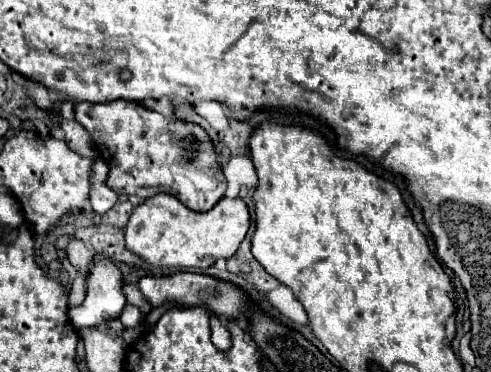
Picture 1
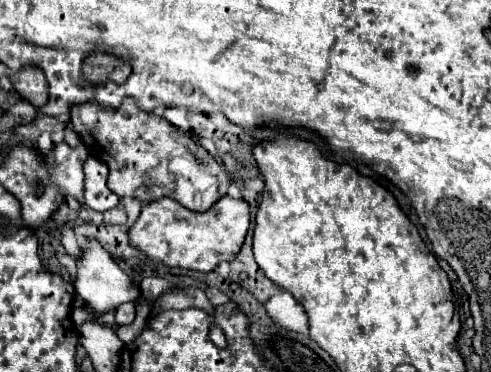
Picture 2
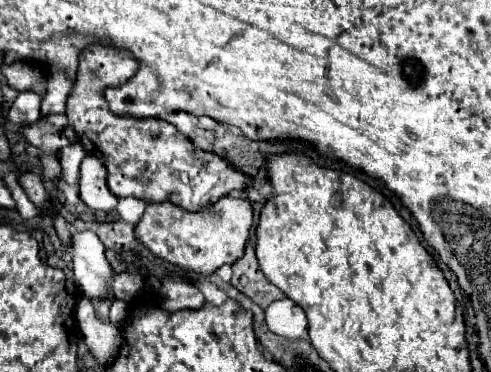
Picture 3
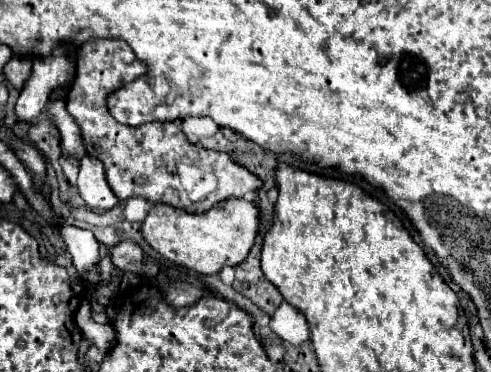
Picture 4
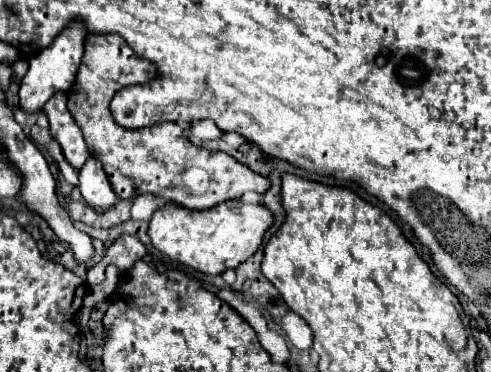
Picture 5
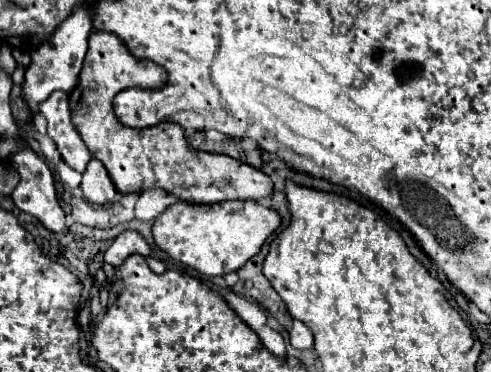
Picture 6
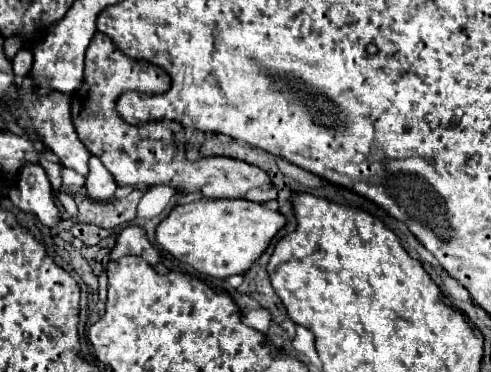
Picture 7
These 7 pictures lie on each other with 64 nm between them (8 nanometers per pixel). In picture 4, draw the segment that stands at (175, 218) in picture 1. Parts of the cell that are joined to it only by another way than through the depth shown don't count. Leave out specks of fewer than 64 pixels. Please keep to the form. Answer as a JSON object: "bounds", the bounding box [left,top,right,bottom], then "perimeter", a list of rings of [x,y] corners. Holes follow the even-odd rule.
{"bounds":[142,198,260,274],"perimeter":[[[230,198],[204,214],[184,212],[168,204],[154,204],[148,212],[142,232],[146,242],[164,258],[192,268],[200,274],[218,274],[224,266],[240,264],[260,232],[260,210],[256,204],[242,198]]]}

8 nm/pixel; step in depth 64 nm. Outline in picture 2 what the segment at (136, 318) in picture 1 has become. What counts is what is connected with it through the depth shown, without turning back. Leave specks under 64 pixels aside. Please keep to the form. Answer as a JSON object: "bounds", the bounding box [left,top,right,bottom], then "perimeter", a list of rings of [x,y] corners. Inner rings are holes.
{"bounds":[115,304,136,325],"perimeter":[[[120,304],[120,308],[115,309],[116,325],[128,325],[131,324],[135,319],[136,313],[135,308],[128,308],[128,304]]]}

